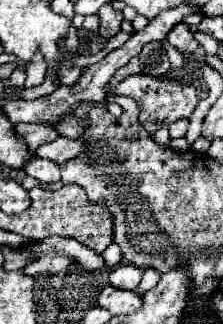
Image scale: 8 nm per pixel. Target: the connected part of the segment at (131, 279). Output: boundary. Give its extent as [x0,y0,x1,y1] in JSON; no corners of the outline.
[109,263,143,289]

